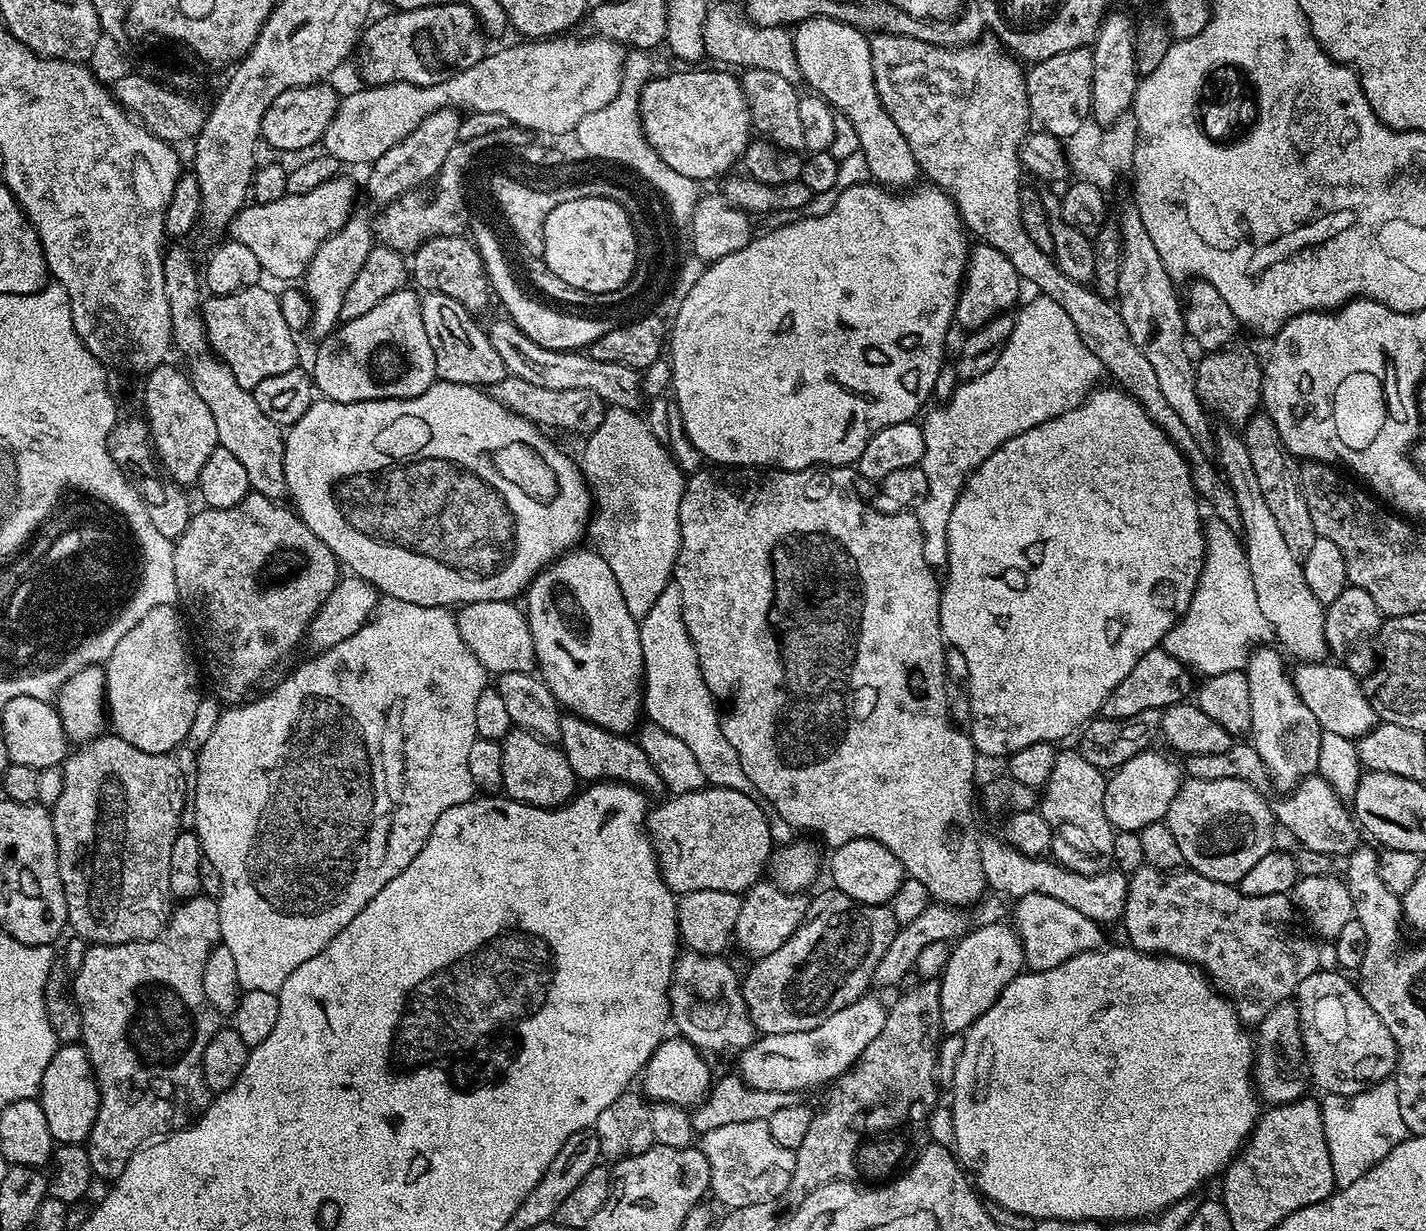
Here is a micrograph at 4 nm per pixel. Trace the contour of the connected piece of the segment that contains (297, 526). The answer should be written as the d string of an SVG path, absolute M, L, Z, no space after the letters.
M249 491L248 496L242 498L242 502L238 502L238 506L230 506L229 508L201 507L201 512L200 509L193 511L192 521L188 523L186 530L174 544L174 582L176 583L176 594L179 603L181 605L184 603L184 606L182 605L183 611L190 621L195 635L200 635L200 648L204 651L204 658L202 656L202 660L204 664L205 662L208 663L208 670L206 666L206 676L207 679L208 676L212 679L212 684L216 687L214 696L217 700L228 706L243 705L253 695L253 693L251 694L252 687L279 660L286 659L299 644L302 644L310 622L314 618L314 614L318 614L322 602L326 602L326 598L334 590L337 580L341 579L342 576L341 565L338 563L336 555L330 550L330 546L326 546L326 542L322 542L322 538L318 538L318 534L314 534L314 530L310 530L310 526L306 526L306 522L300 519L299 515L291 507L288 507L288 509L283 508L284 506L283 503L266 498L257 492Z

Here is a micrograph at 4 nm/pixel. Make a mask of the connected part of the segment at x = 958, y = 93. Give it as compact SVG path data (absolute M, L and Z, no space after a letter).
M889 32L873 35L869 39L870 58L873 60L874 82L882 106L889 117L897 123L903 137L909 143L919 171L924 176L928 175L932 179L929 181L935 187L941 188L956 203L956 209L964 219L964 226L969 233L977 241L1002 250L1002 254L1010 258L1014 270L1018 270L1021 281L1028 283L1029 280L1039 295L1050 296L1059 311L1070 314L1070 322L1074 322L1082 342L1086 342L1088 349L1098 358L1101 369L1107 375L1109 372L1119 387L1140 401L1148 417L1172 439L1172 445L1184 453L1192 466L1192 481L1196 487L1197 497L1203 498L1206 504L1208 499L1213 514L1228 527L1228 530L1239 529L1238 502L1234 498L1232 487L1218 471L1217 465L1213 461L1213 465L1208 461L1211 460L1209 453L1198 450L1198 442L1190 438L1190 430L1186 430L1186 425L1182 423L1182 418L1178 418L1174 406L1166 402L1154 370L1130 338L1117 305L1089 285L1074 282L1074 278L1066 278L1066 274L1060 272L1055 259L1040 250L1027 236L1020 213L1022 192L1019 180L1020 174L1022 175L1020 148L1030 132L1026 72L1021 61L1009 54L999 39L988 39L981 38L963 46L945 46L922 42L909 36L895 36Z

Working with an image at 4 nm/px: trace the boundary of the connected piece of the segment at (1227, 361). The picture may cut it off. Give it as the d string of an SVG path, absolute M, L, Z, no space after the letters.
M1229 346L1219 352L1201 355L1196 364L1196 389L1200 401L1209 413L1222 416L1232 426L1243 426L1250 417L1261 407L1264 390L1264 369L1261 361L1256 361L1252 352L1244 348Z

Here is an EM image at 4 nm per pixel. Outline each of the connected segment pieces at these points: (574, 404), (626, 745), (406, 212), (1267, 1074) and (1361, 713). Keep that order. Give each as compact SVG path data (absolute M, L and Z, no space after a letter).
M506 374L502 382L487 385L486 391L494 402L544 430L566 428L570 432L587 434L602 426L602 418L606 411L604 400L598 398L594 390L545 390L542 386L526 382L526 378L518 378L511 374Z
M564 714L560 718L558 746L566 754L566 762L570 762L570 770L574 770L577 781L628 784L645 794L664 788L658 770L654 770L654 766L650 766L650 758L646 758L646 750L642 750L640 743L631 735L611 732L580 716Z
M448 168L448 172L440 172L435 184L436 193L433 196L409 194L383 205L380 217L374 220L374 236L383 247L411 254L430 238L458 236L465 231L464 204L460 204L460 168Z
M1291 999L1283 1000L1278 1006L1274 1006L1274 1010L1270 1010L1270 1014L1266 1014L1266 1018L1262 1018L1255 1029L1252 1082L1257 1097L1268 1106L1299 1100L1305 1095L1304 1087L1309 1087L1304 1043L1300 1033L1300 1015Z
M1339 662L1297 663L1290 675L1302 702L1318 718L1321 729L1330 734L1342 734L1342 738L1355 741L1375 728L1378 717L1370 702L1364 697L1361 677Z

